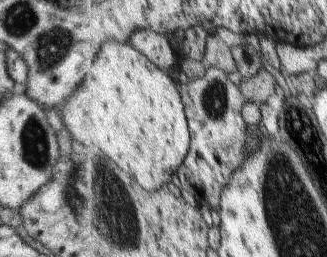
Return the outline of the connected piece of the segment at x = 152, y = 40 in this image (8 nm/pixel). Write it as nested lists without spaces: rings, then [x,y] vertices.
[[[139,30],[133,34],[131,42],[161,70],[168,71],[177,64],[175,50],[165,35],[151,30]]]

